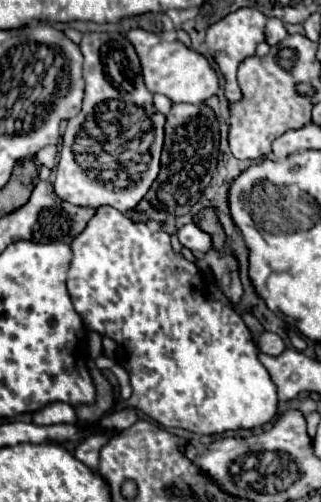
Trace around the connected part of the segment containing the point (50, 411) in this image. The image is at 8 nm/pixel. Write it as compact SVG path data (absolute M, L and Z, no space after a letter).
M50 403L32 415L36 423L60 423L60 421L76 421L74 407L68 403Z

